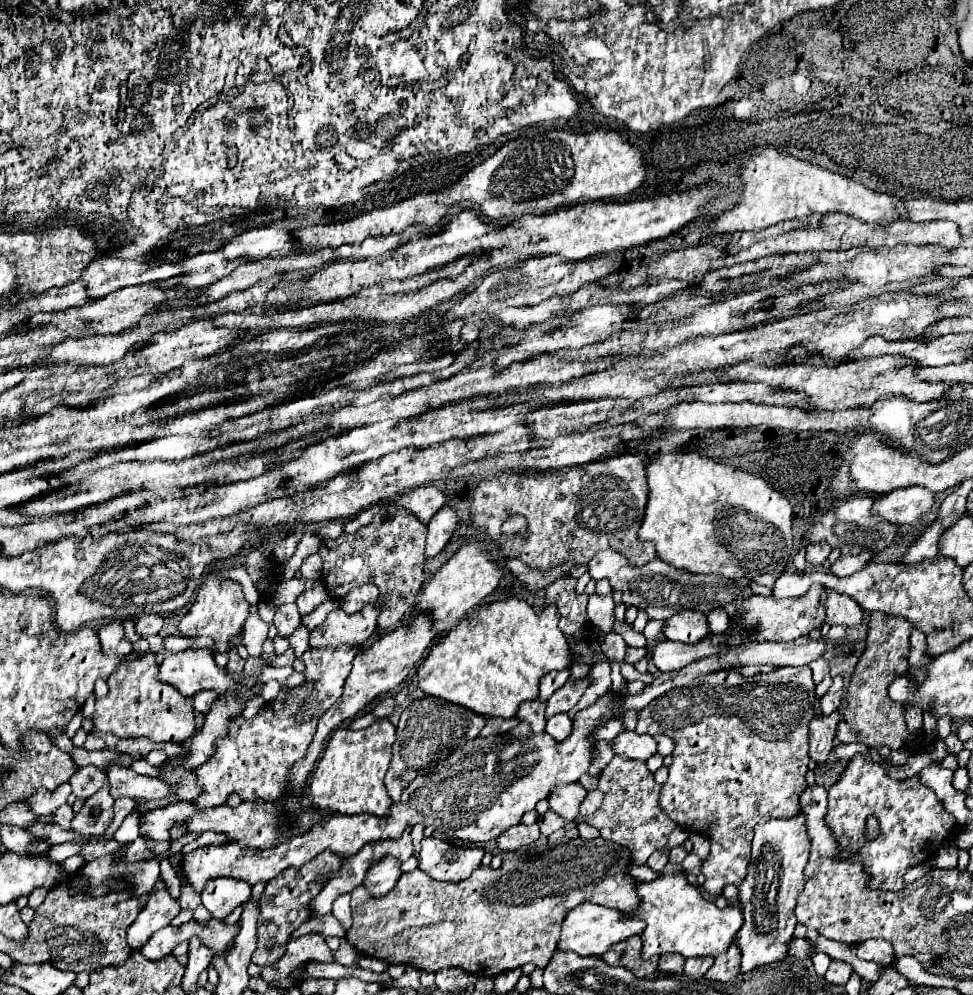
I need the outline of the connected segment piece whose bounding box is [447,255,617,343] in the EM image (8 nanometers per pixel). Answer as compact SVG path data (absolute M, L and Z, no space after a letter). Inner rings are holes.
M537 255L537 257L529 257L525 261L521 261L517 267L509 267L509 269L501 269L495 271L491 275L487 275L481 285L467 293L463 297L463 301L455 303L449 311L447 311L447 321L457 321L463 319L463 331L461 331L461 339L465 343L473 343L479 335L479 327L481 321L497 315L501 309L507 307L523 307L523 305L537 305L541 301L547 301L555 295L565 297L575 293L577 289L581 289L585 283L593 283L601 277L605 277L607 273L613 273L617 269L615 261L609 259L595 259L595 261L559 261L553 255Z

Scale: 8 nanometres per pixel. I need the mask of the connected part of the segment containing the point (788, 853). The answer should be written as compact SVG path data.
M797 815L793 819L761 819L755 825L753 857L747 879L739 885L741 909L745 923L735 939L741 949L741 973L753 971L769 963L783 961L793 939L797 925L795 905L805 885L805 867L809 861L809 839L805 833L805 819Z

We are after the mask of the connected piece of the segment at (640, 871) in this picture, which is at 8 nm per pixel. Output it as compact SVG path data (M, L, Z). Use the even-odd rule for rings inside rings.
M647 864L629 866L629 874L633 875L640 882L651 882L659 877L658 873L653 871Z

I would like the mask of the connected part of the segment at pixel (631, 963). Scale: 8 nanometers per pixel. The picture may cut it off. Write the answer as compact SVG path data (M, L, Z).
M639 935L619 943L619 947L611 947L611 951L607 951L607 955L603 955L603 961L607 965L625 967L637 977L651 977L657 971L657 957L653 957L649 961L645 961L641 957L641 937Z

